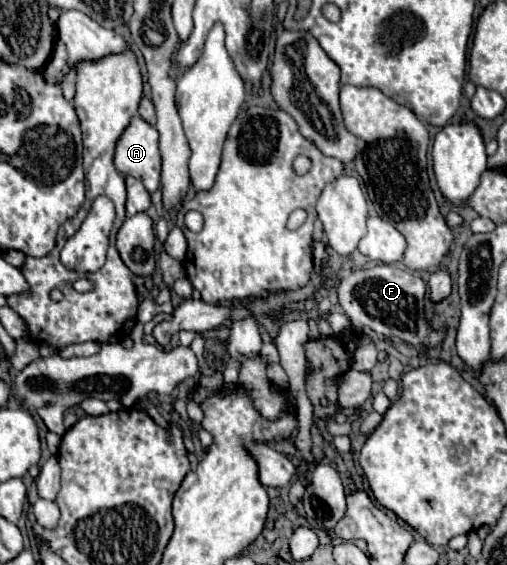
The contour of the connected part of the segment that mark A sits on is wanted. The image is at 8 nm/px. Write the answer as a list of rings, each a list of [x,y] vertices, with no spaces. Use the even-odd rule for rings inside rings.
[[[138,115],[132,117],[130,125],[116,141],[114,165],[122,175],[140,179],[150,193],[156,191],[160,187],[160,151],[154,125]]]

